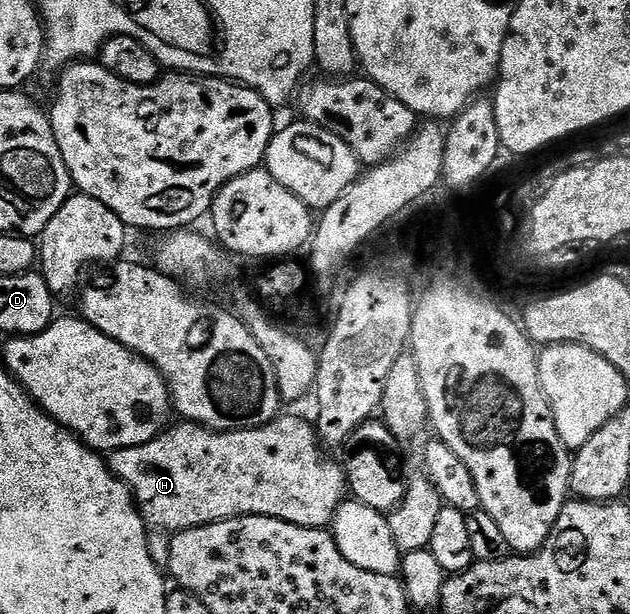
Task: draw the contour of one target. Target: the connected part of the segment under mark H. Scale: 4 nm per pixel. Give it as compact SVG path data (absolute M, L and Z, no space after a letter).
M282 413L264 425L239 431L213 431L189 421L179 424L144 445L125 447L108 455L110 472L134 495L147 528L177 533L242 515L272 517L301 527L326 529L333 524L339 505L348 495L346 472L339 460L337 463L325 455L324 444L311 420L309 423L298 415Z

